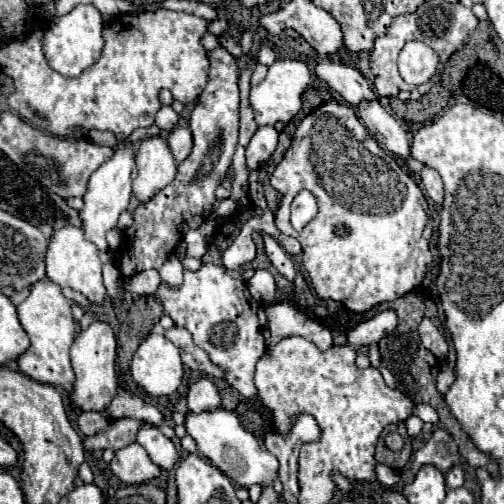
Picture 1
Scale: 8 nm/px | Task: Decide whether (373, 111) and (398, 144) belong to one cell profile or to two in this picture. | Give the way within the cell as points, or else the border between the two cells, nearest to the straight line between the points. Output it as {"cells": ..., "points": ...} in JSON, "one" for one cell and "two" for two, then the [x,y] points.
{"cells":"one","points":[[391,126]]}

